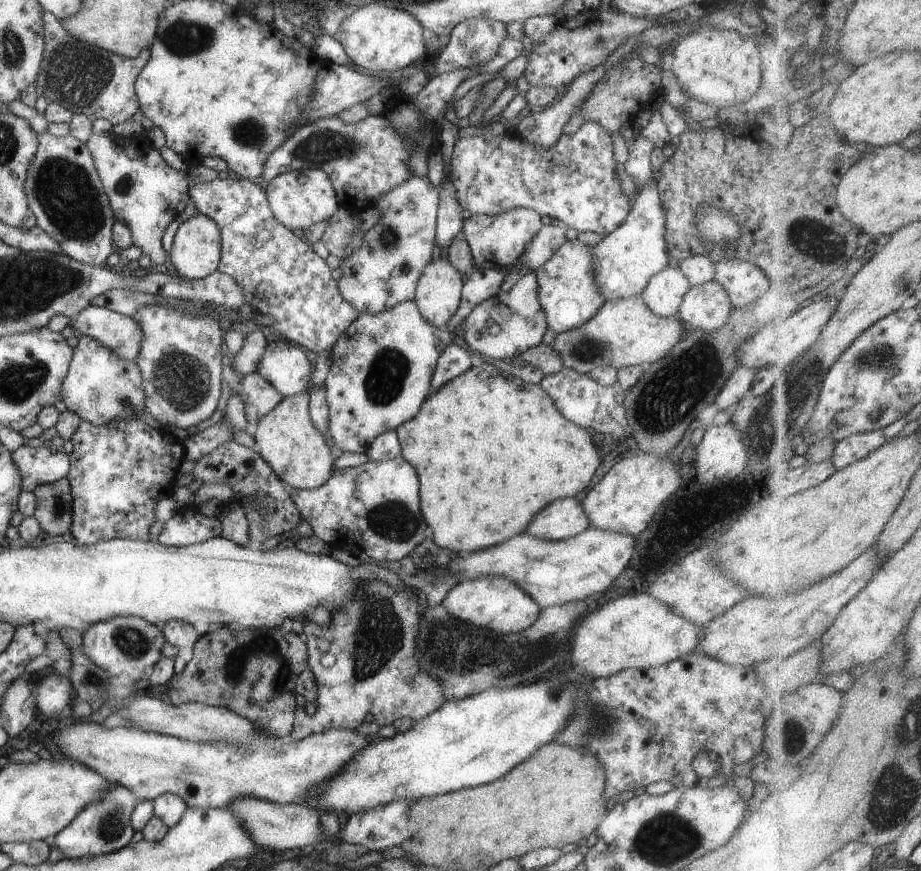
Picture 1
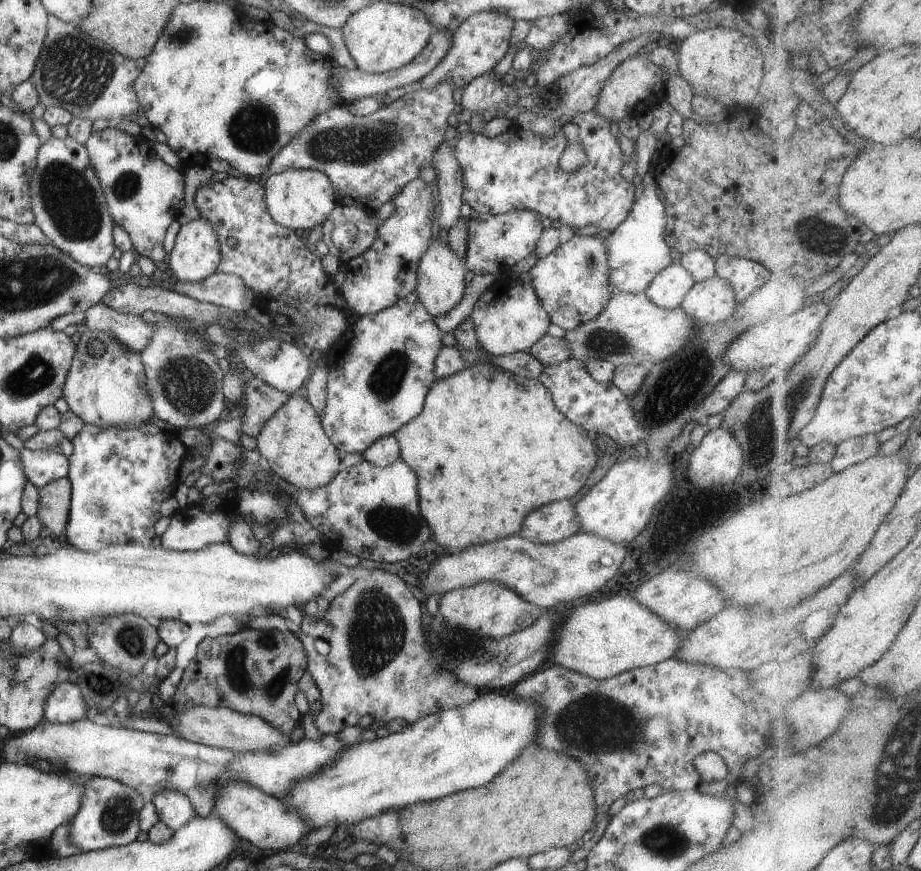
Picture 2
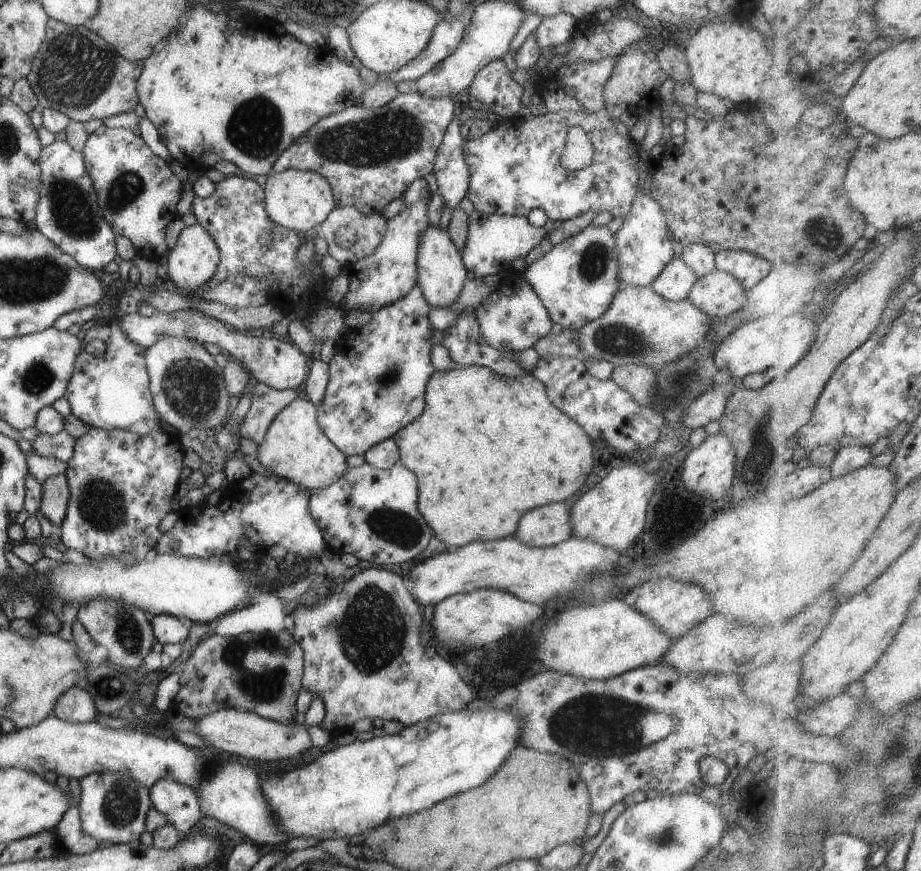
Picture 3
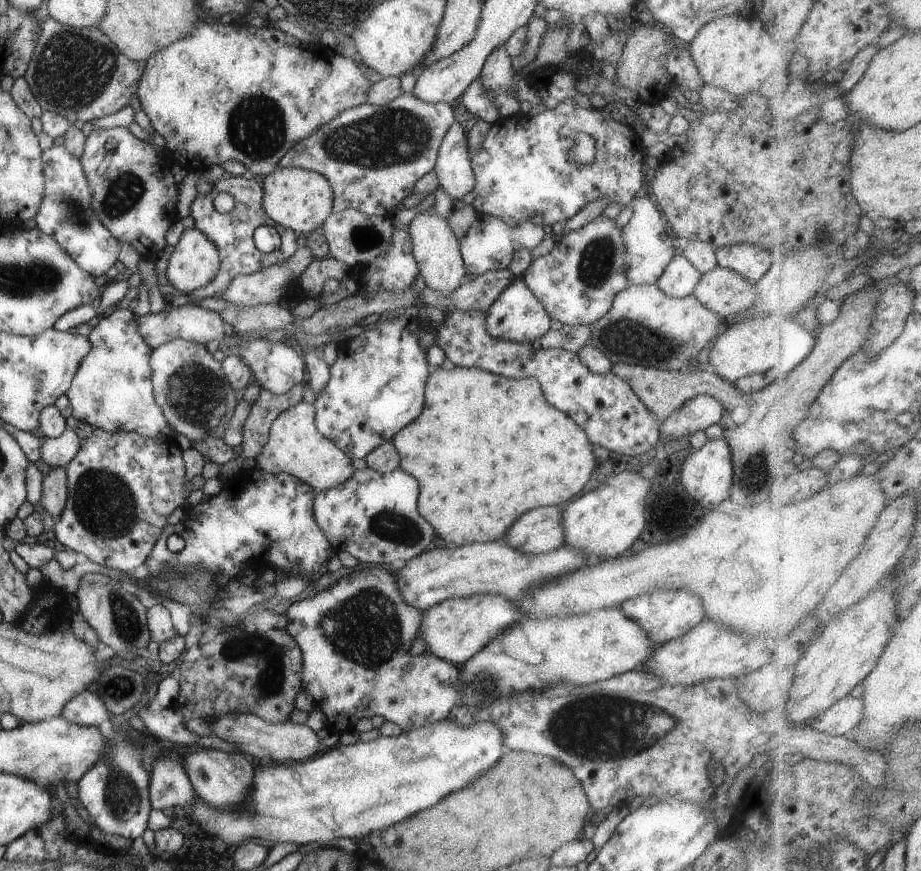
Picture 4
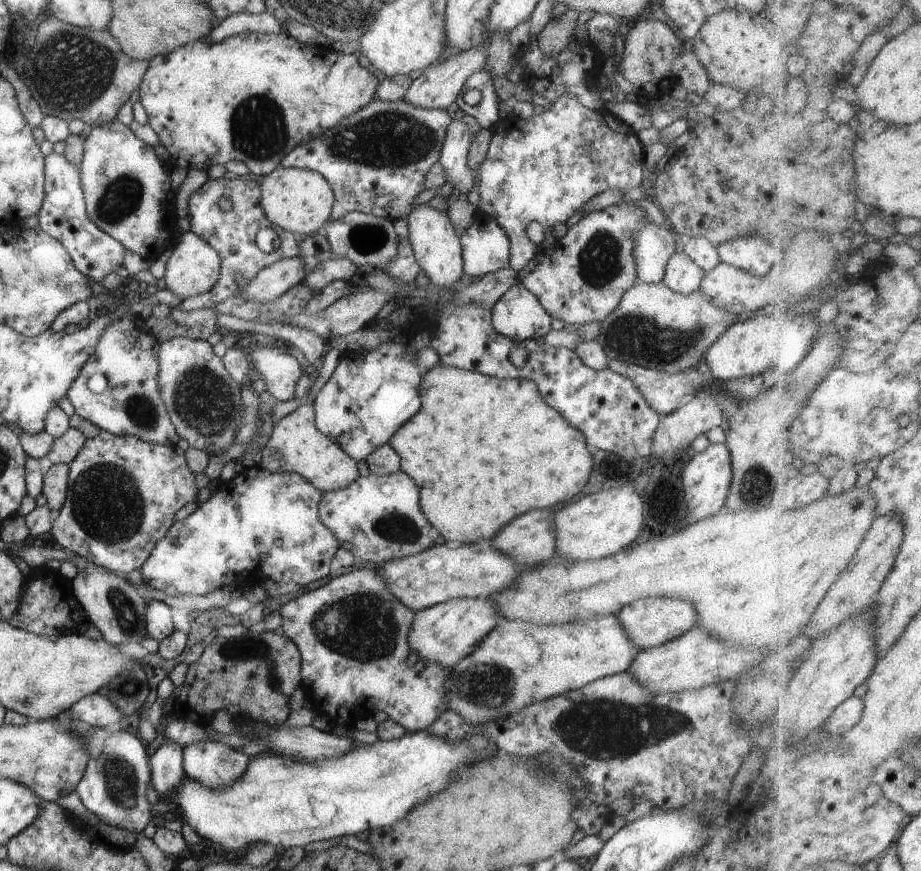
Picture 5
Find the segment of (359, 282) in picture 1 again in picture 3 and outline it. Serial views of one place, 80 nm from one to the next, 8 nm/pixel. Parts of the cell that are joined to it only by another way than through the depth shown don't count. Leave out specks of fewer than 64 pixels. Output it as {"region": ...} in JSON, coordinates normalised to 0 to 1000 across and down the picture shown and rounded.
{"region":[[[459,203],[452,204],[446,211],[443,211],[435,225],[440,232],[440,239],[420,253],[413,281],[401,294],[370,307],[371,313],[379,321],[378,333],[374,340],[379,356],[405,359],[439,341],[452,325],[454,271],[464,259],[463,238],[467,224],[464,208]]]}

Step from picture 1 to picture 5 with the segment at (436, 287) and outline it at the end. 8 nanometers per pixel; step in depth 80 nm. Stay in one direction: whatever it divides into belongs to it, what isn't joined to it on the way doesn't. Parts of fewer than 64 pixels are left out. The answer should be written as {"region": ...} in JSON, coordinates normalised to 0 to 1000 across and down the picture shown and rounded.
{"region":[[[458,233],[450,235],[442,247],[443,277],[456,309],[474,332],[490,331],[502,313],[502,294],[497,271],[482,242],[474,242]]]}

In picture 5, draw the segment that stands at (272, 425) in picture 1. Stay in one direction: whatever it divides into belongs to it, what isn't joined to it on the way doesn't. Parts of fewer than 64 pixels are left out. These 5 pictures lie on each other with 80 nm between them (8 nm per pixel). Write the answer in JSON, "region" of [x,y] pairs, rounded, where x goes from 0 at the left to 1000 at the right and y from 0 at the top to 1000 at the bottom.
{"region":[[[338,462],[325,465],[296,488],[292,503],[283,514],[283,526],[279,535],[293,543],[312,541],[326,544],[347,564],[375,560],[390,546],[388,529],[344,494]]]}

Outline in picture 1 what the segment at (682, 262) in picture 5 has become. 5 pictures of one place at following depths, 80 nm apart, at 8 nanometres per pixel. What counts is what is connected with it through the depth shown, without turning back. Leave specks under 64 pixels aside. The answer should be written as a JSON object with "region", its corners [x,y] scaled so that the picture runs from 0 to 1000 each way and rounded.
{"region":[[[723,305],[707,316],[695,339],[702,354],[714,364],[733,363],[739,342],[748,330],[748,323],[736,307]]]}

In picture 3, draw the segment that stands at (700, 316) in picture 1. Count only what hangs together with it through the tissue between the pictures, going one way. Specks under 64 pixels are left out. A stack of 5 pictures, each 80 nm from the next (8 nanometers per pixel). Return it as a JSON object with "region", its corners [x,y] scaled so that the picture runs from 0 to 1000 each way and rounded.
{"region":[[[775,308],[755,320],[745,341],[770,366],[780,367],[798,358],[810,340],[811,335],[796,317]]]}

